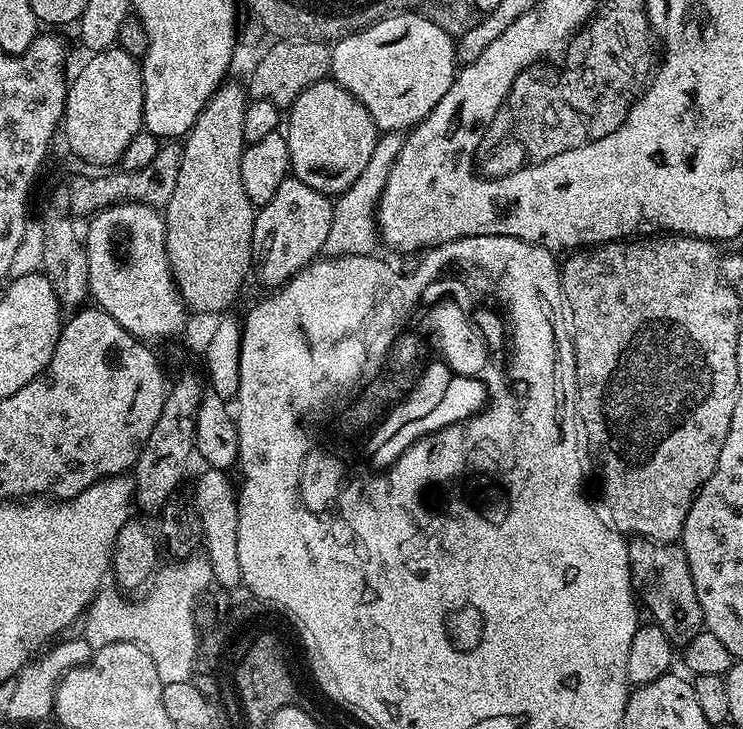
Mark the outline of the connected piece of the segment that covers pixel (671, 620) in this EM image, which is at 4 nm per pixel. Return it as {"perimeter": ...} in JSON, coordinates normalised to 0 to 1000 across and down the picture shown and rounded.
{"perimeter":[[[851,735],[845,741],[845,770],[860,827],[878,838],[876,849],[902,874],[906,885],[919,886],[945,866],[948,844],[945,831],[939,831],[939,809],[934,809],[929,771],[914,745]]]}

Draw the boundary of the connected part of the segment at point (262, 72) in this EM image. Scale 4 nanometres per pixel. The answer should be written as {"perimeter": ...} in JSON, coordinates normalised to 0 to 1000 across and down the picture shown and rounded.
{"perimeter":[[[435,53],[412,55],[371,55],[350,77],[350,84],[339,93],[339,106],[331,110],[331,125],[342,137],[362,137],[369,140],[377,150],[386,150],[419,115],[437,108],[447,97],[447,69]]]}

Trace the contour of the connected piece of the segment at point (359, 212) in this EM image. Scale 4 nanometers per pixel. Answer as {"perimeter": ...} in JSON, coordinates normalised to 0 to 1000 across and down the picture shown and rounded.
{"perimeter":[[[518,181],[507,191],[503,211],[493,222],[493,233],[476,244],[466,262],[451,270],[447,283],[444,321],[439,321],[435,350],[444,351],[499,351],[507,344],[509,314],[506,311],[506,284],[511,280],[511,267],[520,244],[541,206],[545,188],[537,181]]]}

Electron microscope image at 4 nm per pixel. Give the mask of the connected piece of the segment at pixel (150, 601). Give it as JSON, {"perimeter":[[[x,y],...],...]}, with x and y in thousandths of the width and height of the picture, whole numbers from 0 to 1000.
{"perimeter":[[[275,760],[258,761],[231,778],[237,779],[217,778],[209,786],[210,807],[201,805],[190,823],[178,824],[178,820],[155,805],[136,805],[110,846],[110,874],[125,892],[148,886],[153,881],[183,883],[197,892],[197,897],[202,897],[207,919],[213,919],[213,930],[218,937],[222,933],[256,933],[266,877],[266,824],[279,813],[280,802],[288,796],[285,771]]]}

